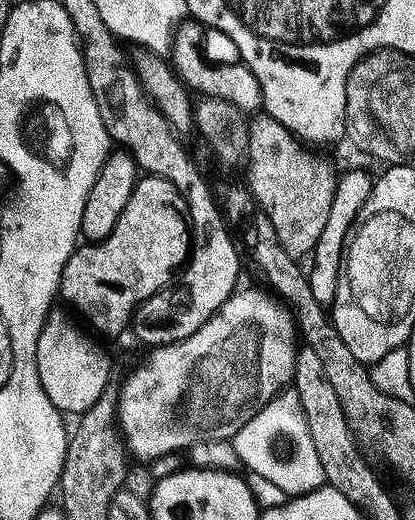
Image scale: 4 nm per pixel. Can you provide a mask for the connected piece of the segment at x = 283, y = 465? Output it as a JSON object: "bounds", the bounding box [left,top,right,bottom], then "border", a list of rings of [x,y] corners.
{"bounds":[232,388,326,499],"border":[[[293,388],[283,390],[278,397],[266,403],[233,438],[232,443],[241,465],[286,494],[282,496],[287,499],[303,498],[326,485],[324,464],[320,464],[320,452],[316,452],[316,444],[312,444],[304,404],[300,404],[300,396]]]}

